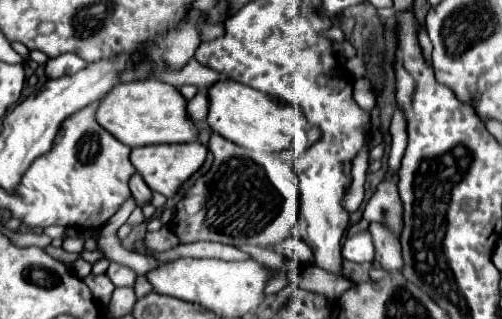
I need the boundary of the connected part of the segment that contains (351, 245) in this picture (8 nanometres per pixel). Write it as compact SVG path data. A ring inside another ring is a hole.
M369 232L345 240L343 258L353 262L373 262L373 240Z

